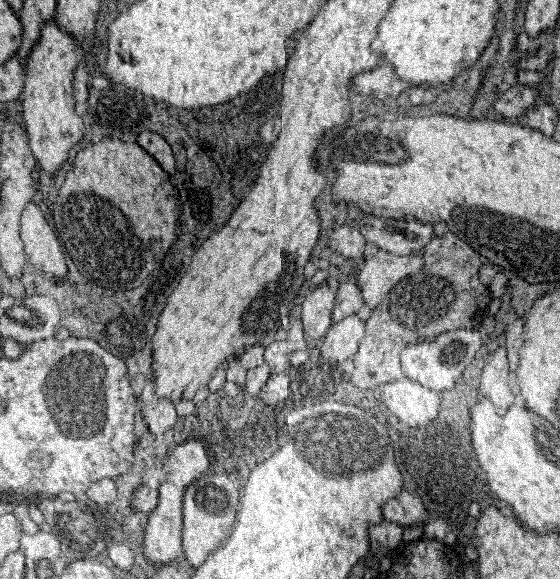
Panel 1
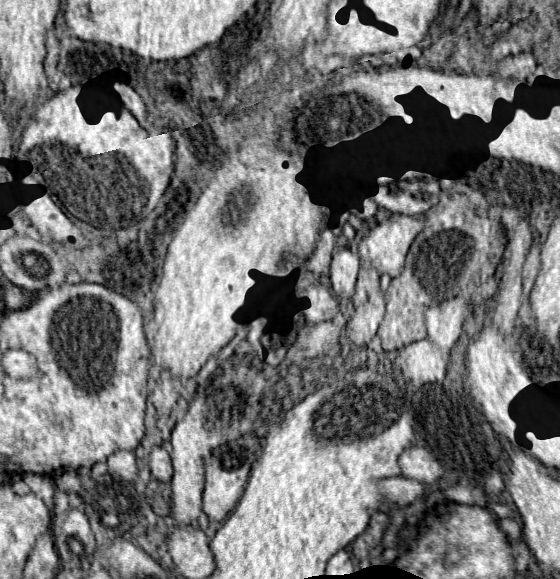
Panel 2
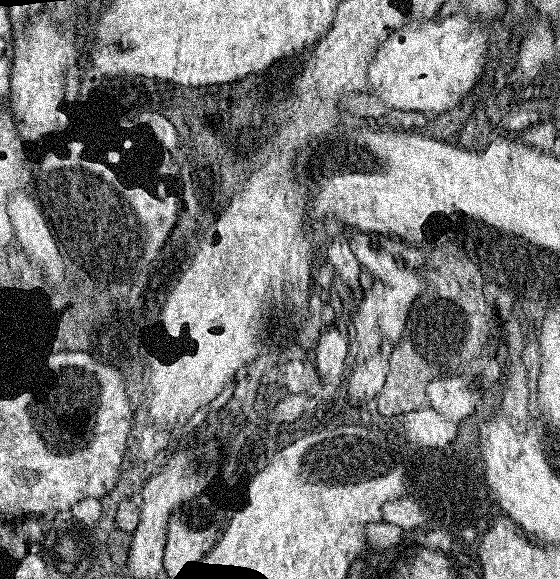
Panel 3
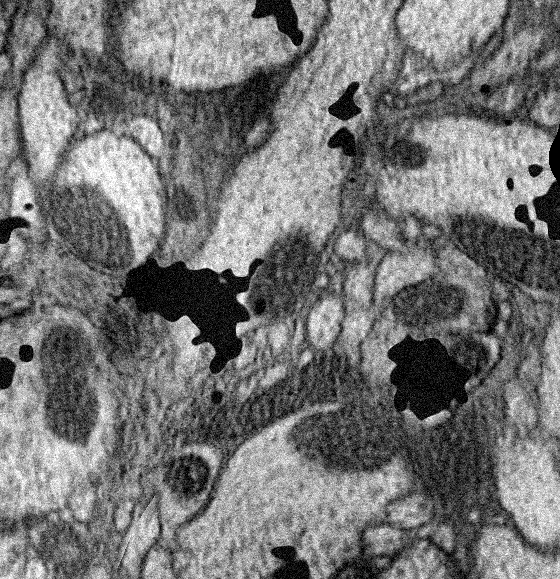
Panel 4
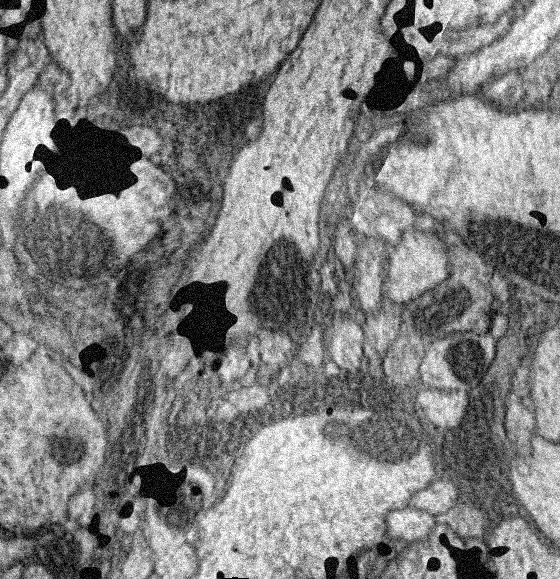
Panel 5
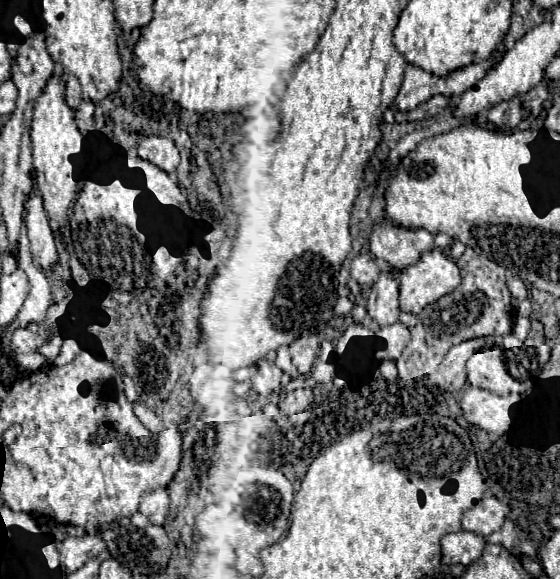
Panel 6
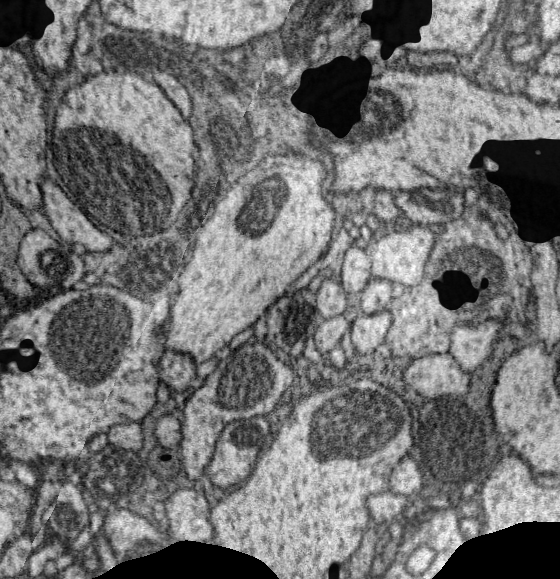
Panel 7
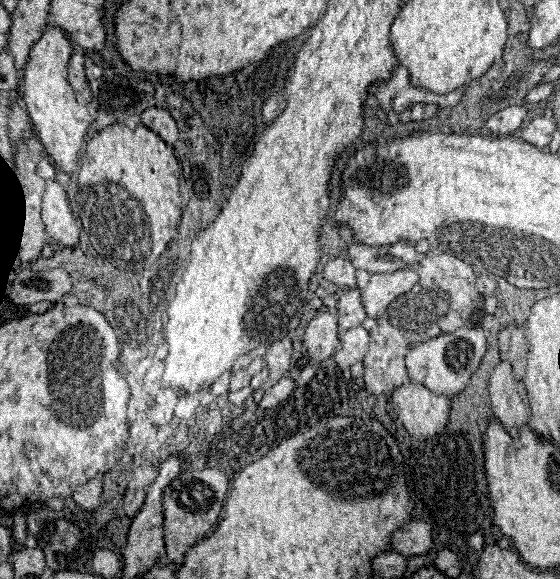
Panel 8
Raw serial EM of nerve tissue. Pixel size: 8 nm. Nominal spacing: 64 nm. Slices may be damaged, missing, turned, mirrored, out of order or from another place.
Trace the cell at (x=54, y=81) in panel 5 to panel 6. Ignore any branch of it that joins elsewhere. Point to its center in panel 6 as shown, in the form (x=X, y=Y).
(x=73, y=95)

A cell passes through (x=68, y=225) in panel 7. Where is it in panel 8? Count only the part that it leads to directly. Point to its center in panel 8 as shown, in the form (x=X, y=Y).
(x=61, y=226)

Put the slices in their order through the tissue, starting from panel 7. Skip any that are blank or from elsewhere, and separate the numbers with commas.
7, 2, 3, 1, 8, 4, 6, 5

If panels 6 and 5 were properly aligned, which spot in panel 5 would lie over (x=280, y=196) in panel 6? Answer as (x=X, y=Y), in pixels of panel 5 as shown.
(x=264, y=184)

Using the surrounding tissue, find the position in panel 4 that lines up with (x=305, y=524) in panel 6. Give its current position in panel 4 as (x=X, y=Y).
(x=223, y=500)

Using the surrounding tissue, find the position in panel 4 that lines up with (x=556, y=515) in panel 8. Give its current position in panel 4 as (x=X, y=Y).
(x=557, y=492)

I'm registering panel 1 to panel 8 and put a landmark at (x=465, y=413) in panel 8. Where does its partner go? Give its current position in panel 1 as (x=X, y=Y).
(x=456, y=402)

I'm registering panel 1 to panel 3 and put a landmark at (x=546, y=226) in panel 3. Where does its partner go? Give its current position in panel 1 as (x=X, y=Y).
(x=551, y=210)

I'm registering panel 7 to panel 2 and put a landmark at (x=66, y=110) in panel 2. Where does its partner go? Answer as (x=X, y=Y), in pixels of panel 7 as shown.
(x=100, y=98)

